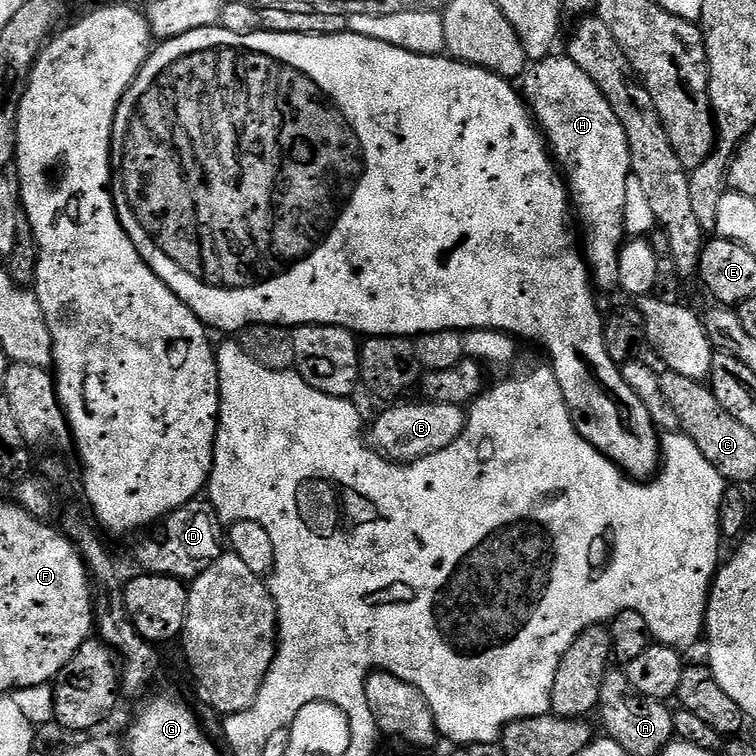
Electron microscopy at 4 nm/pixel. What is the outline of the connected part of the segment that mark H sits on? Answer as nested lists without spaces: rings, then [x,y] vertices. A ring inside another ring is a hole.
[[[553,54],[535,61],[525,71],[522,83],[522,95],[567,183],[570,203],[582,229],[582,251],[591,279],[597,289],[615,289],[620,283],[618,258],[626,240],[626,209],[630,195],[628,184],[630,188],[632,176],[632,155],[626,142],[626,130],[622,130],[622,122],[618,122],[618,114],[614,114],[610,102],[606,102],[598,86],[590,82],[590,74],[585,74],[567,54]]]

